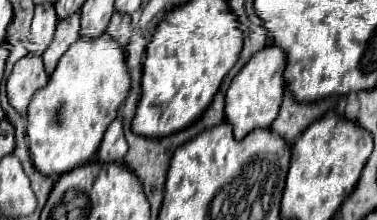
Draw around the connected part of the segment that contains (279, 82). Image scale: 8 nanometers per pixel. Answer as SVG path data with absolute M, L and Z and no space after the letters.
M264 47L246 63L246 67L234 77L228 93L226 93L226 121L234 127L234 139L244 139L250 131L262 127L268 129L272 121L278 117L278 109L284 95L284 69L286 55L280 47Z

